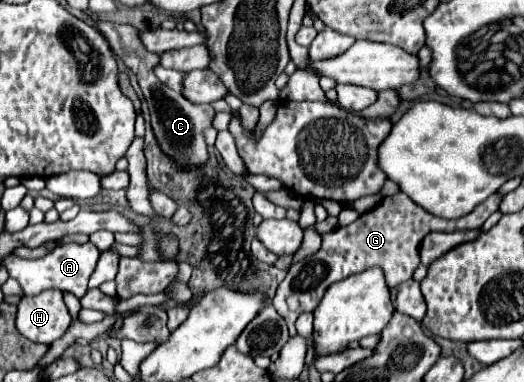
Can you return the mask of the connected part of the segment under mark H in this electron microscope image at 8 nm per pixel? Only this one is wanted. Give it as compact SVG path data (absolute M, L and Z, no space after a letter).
M48 289L36 297L22 297L16 311L16 327L20 335L34 343L52 345L70 327L70 315L62 299L62 291Z

